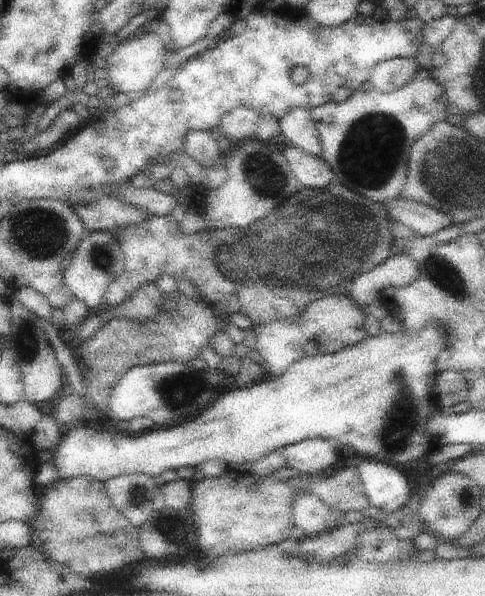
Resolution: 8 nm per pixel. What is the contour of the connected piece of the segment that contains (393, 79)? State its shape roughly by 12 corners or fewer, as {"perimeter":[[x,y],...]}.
{"perimeter":[[415,58],[373,68],[373,90],[391,94],[409,86],[421,66]]}

